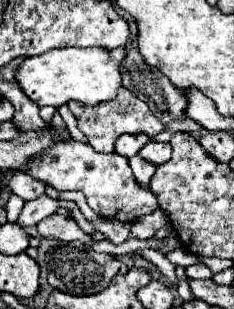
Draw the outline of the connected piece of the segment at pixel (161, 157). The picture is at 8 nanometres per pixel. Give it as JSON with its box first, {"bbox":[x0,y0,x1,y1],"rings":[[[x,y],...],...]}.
{"bbox":[138,143,172,165],"rings":[[[146,143],[140,153],[138,153],[142,159],[146,159],[148,163],[154,163],[154,165],[162,165],[170,159],[172,155],[172,149],[170,149],[170,143]]]}

